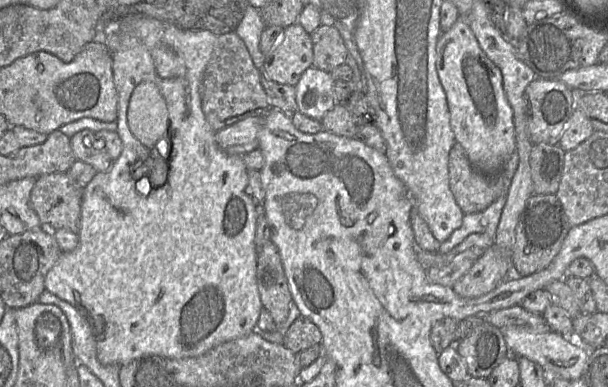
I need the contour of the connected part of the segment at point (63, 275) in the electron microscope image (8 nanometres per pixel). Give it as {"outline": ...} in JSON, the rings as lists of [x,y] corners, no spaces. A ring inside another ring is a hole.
{"outline":[[[128,16],[117,24],[126,24],[126,33],[131,35],[131,37],[123,39],[122,47],[112,51],[112,73],[118,95],[116,132],[122,142],[122,152],[113,161],[107,171],[97,172],[83,188],[80,226],[78,230],[79,243],[72,251],[62,252],[57,262],[48,271],[44,285],[46,290],[85,313],[96,341],[97,359],[103,365],[117,364],[121,366],[146,355],[157,355],[170,359],[197,357],[224,342],[246,336],[255,331],[260,312],[263,308],[257,288],[257,256],[254,243],[258,207],[249,195],[247,168],[242,159],[243,155],[229,155],[218,146],[215,140],[215,132],[208,124],[202,111],[202,80],[218,36],[208,30],[182,29],[150,16]],[[157,44],[167,44],[183,58],[186,66],[184,76],[175,78],[161,78],[158,76],[150,53],[151,48]],[[142,81],[152,81],[156,84],[166,102],[168,110],[168,130],[152,149],[143,146],[133,136],[127,123],[127,108],[130,95],[134,88]],[[152,163],[154,163],[152,172],[162,174],[163,179],[159,183],[159,180],[153,181],[154,178],[148,177],[151,181],[149,193],[142,195],[136,190],[136,182],[143,178],[143,176],[136,180],[133,176],[133,171],[136,167],[152,165]]]}

